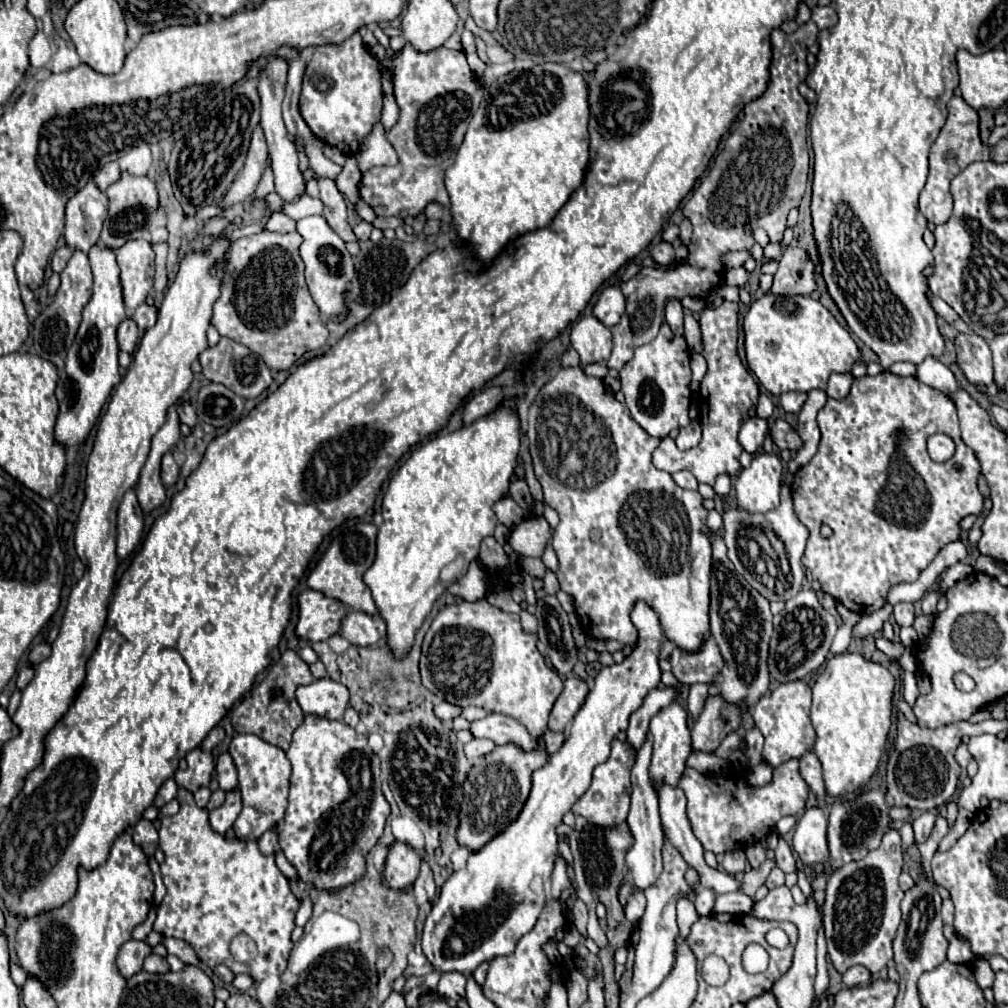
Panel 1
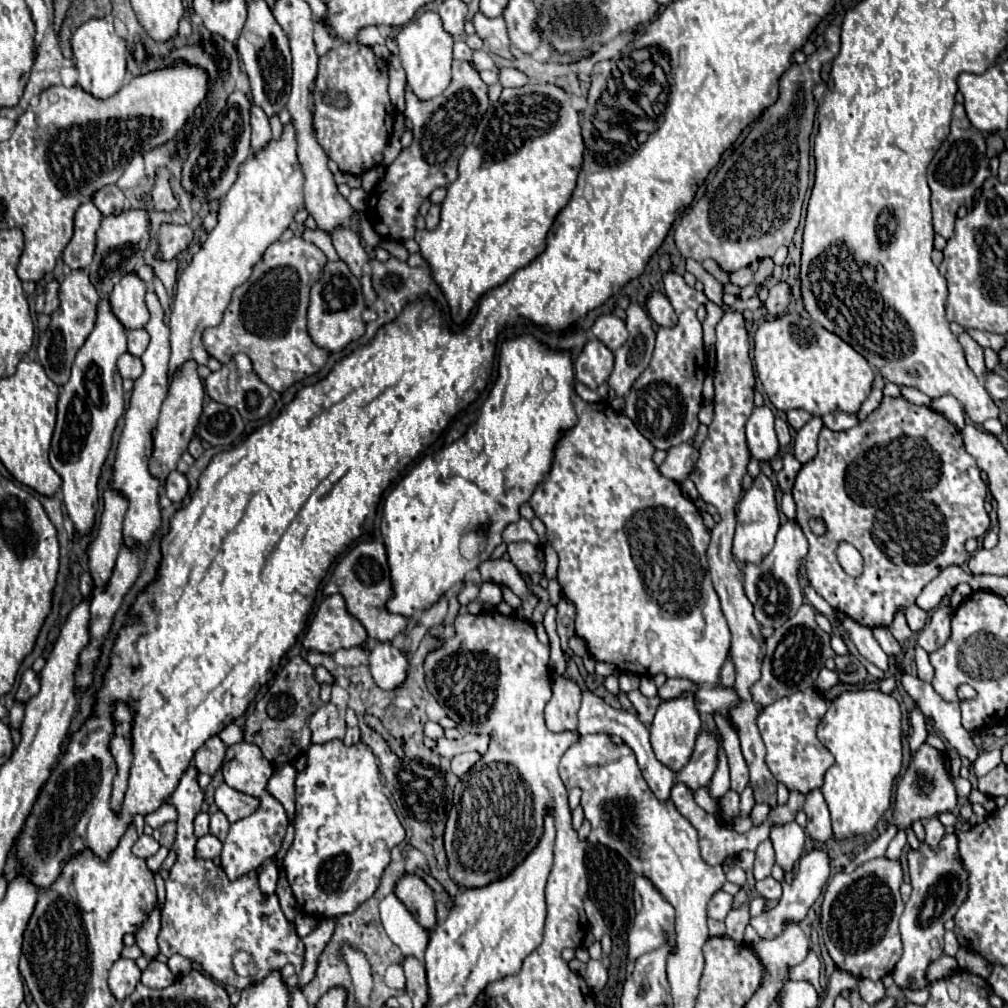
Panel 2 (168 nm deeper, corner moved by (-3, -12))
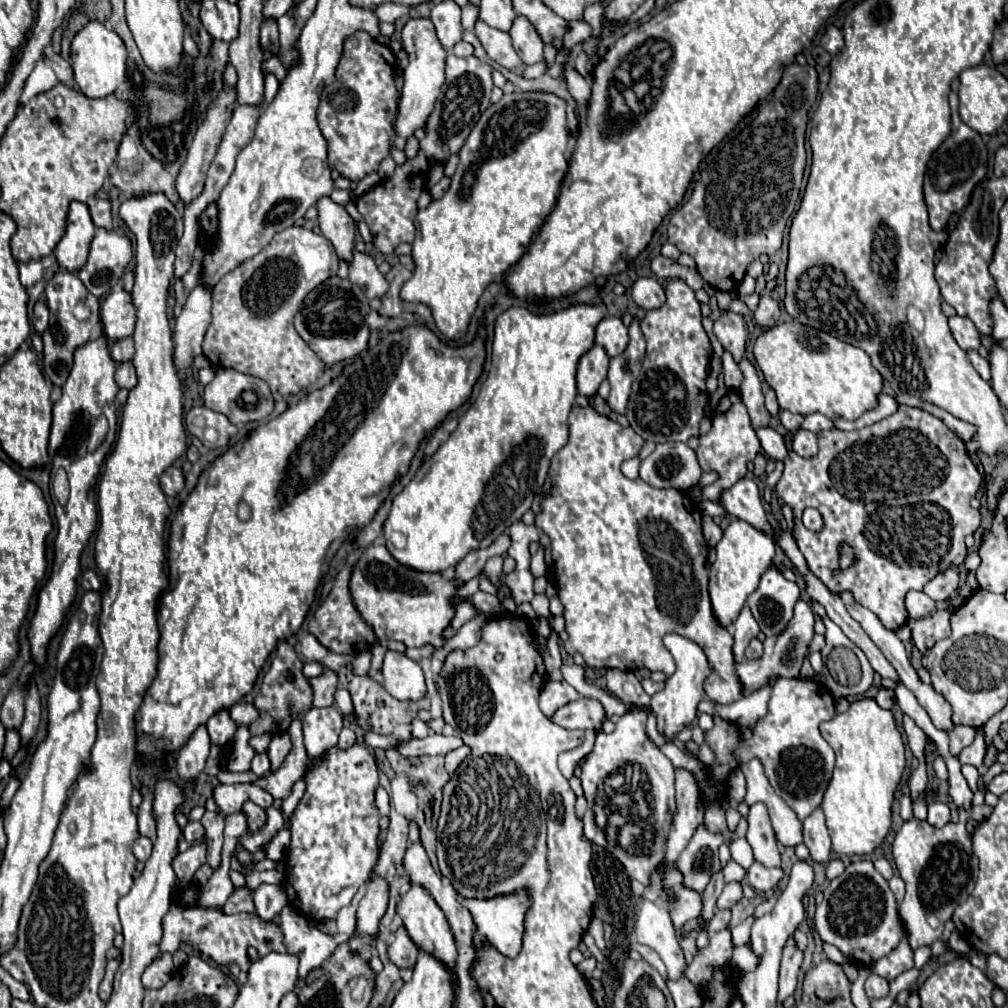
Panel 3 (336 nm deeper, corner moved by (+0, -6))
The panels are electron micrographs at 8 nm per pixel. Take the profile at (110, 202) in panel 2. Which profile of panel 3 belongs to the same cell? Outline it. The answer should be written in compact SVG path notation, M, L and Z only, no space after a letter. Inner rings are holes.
M91 197L87 201L91 219L95 223L95 227L105 227L105 229L113 229L113 217L111 217L111 203L107 199L95 199Z

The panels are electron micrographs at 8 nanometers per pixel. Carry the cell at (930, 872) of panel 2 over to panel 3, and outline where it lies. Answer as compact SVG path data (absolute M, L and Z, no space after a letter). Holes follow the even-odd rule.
M913 817L913 819L905 821L903 827L899 829L899 833L895 835L893 859L895 859L895 865L899 869L901 879L907 885L905 899L899 905L899 915L901 915L905 929L909 931L909 943L913 949L917 949L921 945L931 945L933 941L937 941L941 937L943 927L951 919L955 907L959 907L973 893L973 887L977 883L979 861L977 861L973 847L971 847L971 833L965 829L963 821L961 823L947 823L945 827L937 829L937 827L931 827L927 821L919 821Z

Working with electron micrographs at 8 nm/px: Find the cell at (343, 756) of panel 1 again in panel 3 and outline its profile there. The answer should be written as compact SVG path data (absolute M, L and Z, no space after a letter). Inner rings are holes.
M355 743L345 751L333 747L323 759L313 761L313 769L307 771L305 779L305 795L293 813L283 887L289 905L307 919L337 919L339 909L353 901L375 869L379 833L379 811L375 807L377 765L365 745Z

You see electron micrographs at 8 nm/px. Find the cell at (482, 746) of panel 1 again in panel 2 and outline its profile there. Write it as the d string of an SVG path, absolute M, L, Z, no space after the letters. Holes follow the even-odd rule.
M470 751L470 753L462 753L462 755L456 755L454 759L452 759L452 771L458 775L458 777L462 777L464 773L468 773L470 771L470 767L472 765L476 765L476 761L480 761L480 753L476 753L476 751Z

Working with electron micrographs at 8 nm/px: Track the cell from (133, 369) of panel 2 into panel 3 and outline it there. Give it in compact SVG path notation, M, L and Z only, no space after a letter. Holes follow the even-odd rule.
M131 361L119 363L119 367L115 371L115 381L117 381L119 387L125 387L125 389L133 389L137 385L137 377L135 377Z

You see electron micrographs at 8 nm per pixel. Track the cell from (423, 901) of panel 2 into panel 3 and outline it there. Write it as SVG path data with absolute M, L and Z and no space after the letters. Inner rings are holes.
M411 885L411 889L407 891L407 895L401 897L399 905L397 905L397 913L401 915L403 923L405 923L405 929L409 933L409 937L413 939L413 943L433 955L437 961L441 961L449 973L451 973L451 979L453 979L453 987L457 989L457 977L455 977L455 961L457 961L457 947L455 947L455 939L453 939L453 933L451 933L451 927L445 919L445 913L441 911L441 907L435 903L435 899L421 887L421 885Z

